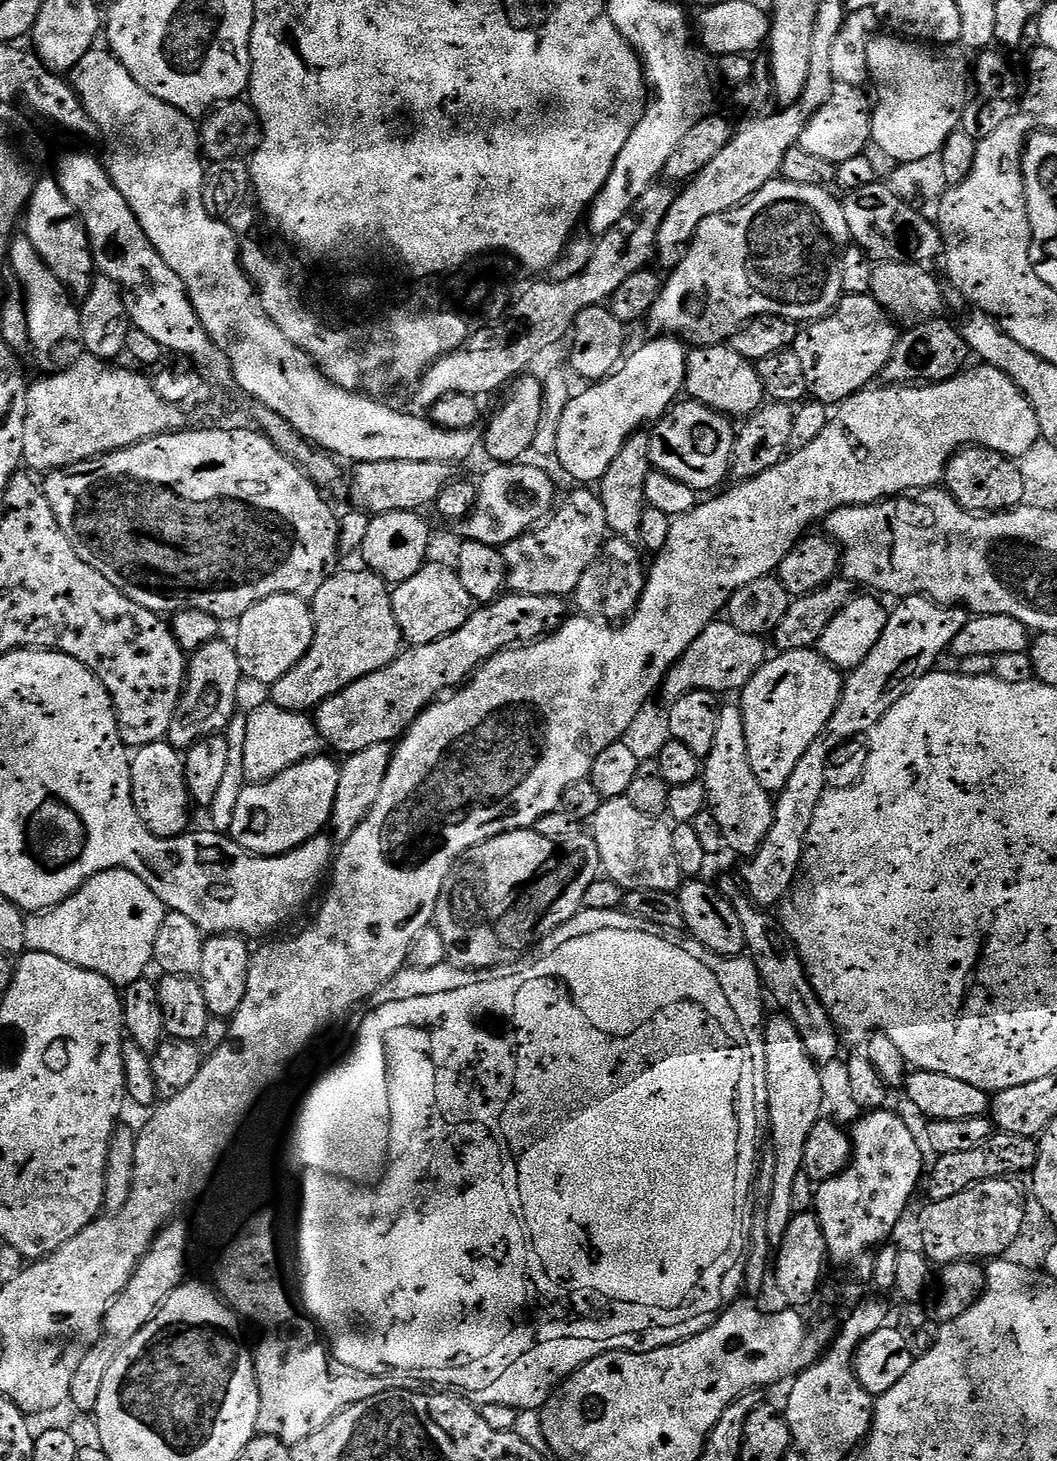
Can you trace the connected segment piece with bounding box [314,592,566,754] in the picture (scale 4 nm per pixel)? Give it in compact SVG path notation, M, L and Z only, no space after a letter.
M501 594L491 603L473 610L454 634L446 634L446 638L438 638L438 642L405 647L390 666L382 666L382 670L374 670L374 674L358 678L358 682L326 698L326 702L314 709L321 741L343 754L366 750L366 746L378 742L399 741L424 709L435 704L449 690L467 684L473 672L491 656L507 648L533 644L561 628L566 619L564 604L563 596Z

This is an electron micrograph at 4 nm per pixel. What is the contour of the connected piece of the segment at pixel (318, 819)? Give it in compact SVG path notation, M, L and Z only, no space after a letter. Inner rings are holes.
M327 755L311 756L308 760L282 770L261 784L245 783L232 808L230 835L254 856L282 856L301 848L329 827L334 810L334 794L338 794L340 764L327 760Z

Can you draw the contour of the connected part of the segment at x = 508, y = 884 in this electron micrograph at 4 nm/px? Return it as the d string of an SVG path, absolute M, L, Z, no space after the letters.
M519 828L513 832L498 834L486 842L482 842L478 846L466 850L466 854L461 856L455 866L452 867L452 872L446 878L446 882L442 886L442 894L436 903L434 925L439 934L442 934L442 939L445 942L447 963L456 970L489 970L501 964L510 964L522 959L552 931L558 930L558 926L562 926L562 922L570 922L570 918L574 918L574 914L580 911L582 905L585 903L584 895L591 890L592 883L596 880L596 875L599 877L601 872L598 846L591 835L588 834L581 834L569 840L551 840L550 838L542 838L542 834L538 834L533 829Z

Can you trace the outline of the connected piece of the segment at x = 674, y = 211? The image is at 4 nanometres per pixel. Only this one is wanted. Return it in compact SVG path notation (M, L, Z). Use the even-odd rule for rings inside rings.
M788 106L780 110L784 112L776 112L773 116L764 114L750 119L752 121L741 132L739 129L707 166L702 166L702 170L693 180L687 181L677 191L674 206L670 206L670 211L658 230L655 259L658 264L660 260L661 269L671 270L680 265L698 226L706 222L706 218L745 204L755 192L762 190L762 186L780 176L786 150L797 147L800 135L804 133L806 116L798 109L796 106Z

